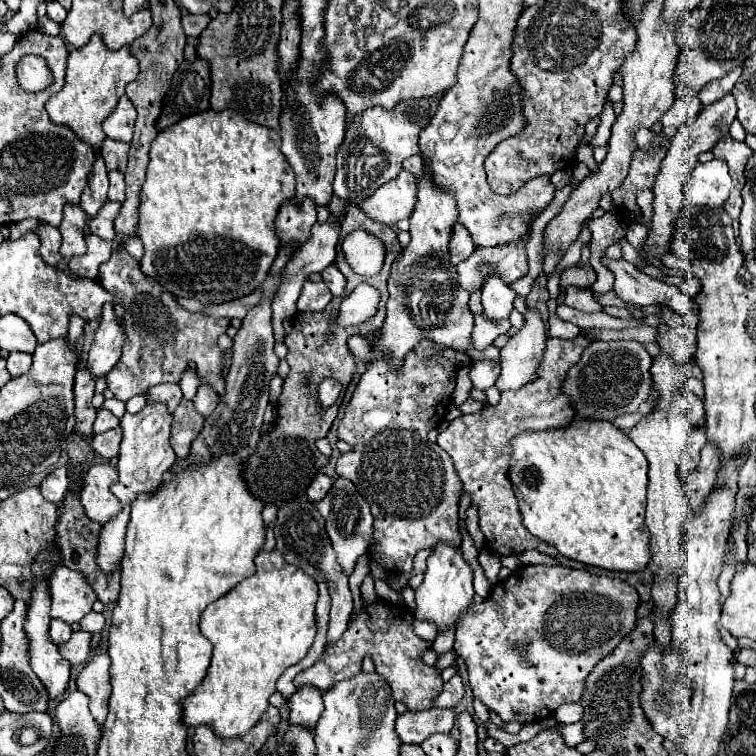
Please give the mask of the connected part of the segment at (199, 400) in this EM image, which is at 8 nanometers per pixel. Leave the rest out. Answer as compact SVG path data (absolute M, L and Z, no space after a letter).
M199 385L197 395L193 397L193 405L195 405L195 409L197 409L203 417L209 417L209 415L213 413L213 409L217 407L217 403L219 403L219 395L217 395L211 387L207 387L207 385Z

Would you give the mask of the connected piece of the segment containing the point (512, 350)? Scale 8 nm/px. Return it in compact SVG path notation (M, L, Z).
M529 307L525 311L525 325L501 349L501 375L495 383L499 391L519 389L535 379L535 369L545 353L545 327L541 311Z

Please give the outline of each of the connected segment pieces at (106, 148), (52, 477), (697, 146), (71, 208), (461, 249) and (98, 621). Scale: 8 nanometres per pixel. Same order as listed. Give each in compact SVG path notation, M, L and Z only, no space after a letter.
M105 139L101 145L101 155L105 159L107 171L125 171L127 167L127 153L129 153L129 143L123 141L113 141Z
M59 467L59 469L55 469L53 473L49 473L49 475L43 479L43 483L41 483L39 489L41 489L41 493L43 493L43 497L45 497L47 501L59 503L59 501L65 497L67 489L69 489L67 467Z
M733 95L723 97L721 101L717 101L715 105L709 105L701 111L701 115L697 115L693 121L687 121L679 133L671 139L671 145L667 149L665 159L661 161L661 171L655 179L653 185L653 217L649 223L649 231L647 231L647 239L643 241L639 255L641 261L645 265L653 265L653 261L661 259L665 253L669 253L669 243L675 231L675 221L677 221L677 213L683 209L683 185L687 183L689 175L693 173L693 169L697 167L697 155L703 151L713 149L713 145L719 139L729 132L729 125L735 119L735 99Z
M65 205L63 221L59 225L59 231L63 235L59 253L63 257L69 259L85 253L85 225L87 225L87 213L79 205Z
M457 223L453 227L451 239L449 239L449 261L451 261L451 265L459 265L467 257L471 257L473 251L475 251L473 239L469 237L469 233L465 233L463 225Z
M95 611L87 613L87 615L81 619L81 623L79 623L79 627L81 627L83 631L89 631L89 633L97 633L97 631L101 631L103 625L105 625L103 615L101 615L101 613L95 613Z

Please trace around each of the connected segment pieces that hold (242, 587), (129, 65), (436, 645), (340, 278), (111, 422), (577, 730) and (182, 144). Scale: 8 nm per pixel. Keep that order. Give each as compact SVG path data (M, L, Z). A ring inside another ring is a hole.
M277 549L261 551L255 557L257 573L243 579L225 597L207 605L201 615L201 633L213 643L213 657L201 685L183 701L183 715L189 727L211 725L221 737L245 735L269 707L269 697L275 693L275 683L283 671L299 663L315 641L317 633L317 583L303 569L293 567Z
M93 35L93 39L79 51L71 51L67 57L67 75L65 75L65 87L49 99L45 105L49 119L55 125L65 125L73 129L73 133L91 145L91 149L97 153L101 141L107 137L103 131L103 121L109 117L109 111L117 107L119 97L125 93L125 85L133 81L139 73L137 59L129 53L129 47L119 51L109 51L99 35Z
M449 627L441 633L437 633L437 637L433 641L433 649L437 651L437 655L443 655L453 649L453 641L455 641L455 627Z
M329 265L321 275L323 275L325 285L329 287L329 291L331 291L335 297L337 297L337 295L345 295L347 279L345 279L345 275L343 275L335 265Z
M101 409L101 411L97 413L97 419L95 419L95 425L93 425L93 431L95 431L95 433L105 433L105 431L115 429L115 427L119 427L119 419L117 419L111 411Z
M579 721L579 723L573 723L573 725L561 725L561 735L563 735L565 743L567 743L567 745L571 745L571 747L579 745L581 741L585 741L581 721Z
M229 109L225 111L201 111L195 115L189 115L169 129L163 129L157 139L151 145L149 151L149 165L147 165L147 175L145 183L141 187L141 203L139 203L139 217L137 217L137 235L143 241L145 253L141 259L141 271L149 277L153 277L157 283L161 283L165 289L169 289L175 297L193 297L197 301L209 301L209 303L225 303L239 299L243 295L249 295L255 291L267 277L269 267L273 265L279 249L279 239L273 231L273 219L279 213L279 207L285 201L291 201L295 195L295 175L293 169L289 167L285 155L281 153L281 135L277 129L269 129L263 125L255 125L241 117L239 113L233 113Z

